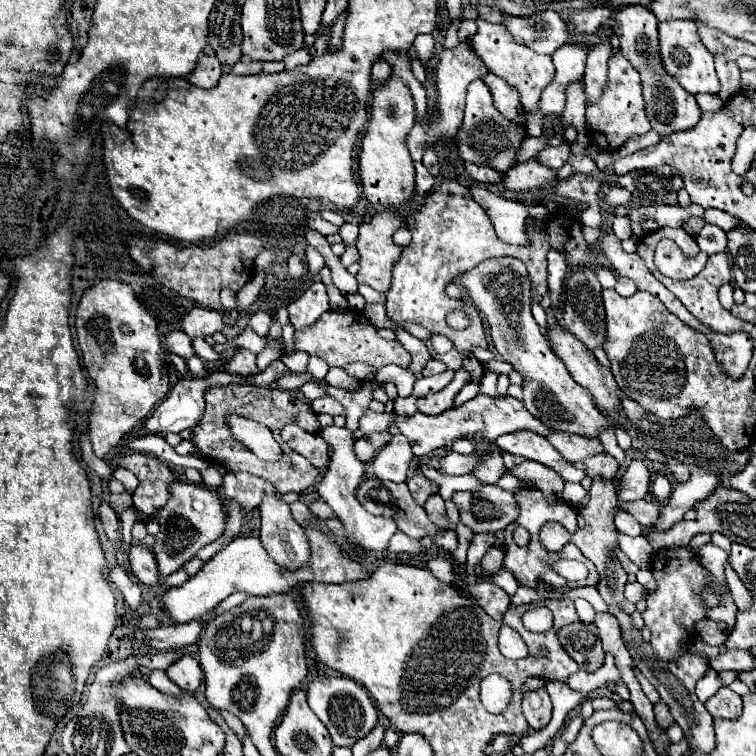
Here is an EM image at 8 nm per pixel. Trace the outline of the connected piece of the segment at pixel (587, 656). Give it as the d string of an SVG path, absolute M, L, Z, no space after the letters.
M570 624L560 632L560 642L564 650L578 662L578 666L586 672L596 672L604 664L604 650L598 636L598 628L594 624Z

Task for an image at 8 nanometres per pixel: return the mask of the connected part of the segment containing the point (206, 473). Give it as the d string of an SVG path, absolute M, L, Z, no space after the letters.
M208 466L208 468L200 470L200 472L202 472L202 478L204 478L204 484L206 484L206 486L210 486L210 488L218 488L218 486L222 484L222 474L220 474L216 468Z

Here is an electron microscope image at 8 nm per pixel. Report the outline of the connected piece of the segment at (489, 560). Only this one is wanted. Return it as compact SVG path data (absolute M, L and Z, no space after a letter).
M490 546L482 558L482 570L488 574L494 574L502 568L502 564L504 564L504 552L498 550L496 546Z

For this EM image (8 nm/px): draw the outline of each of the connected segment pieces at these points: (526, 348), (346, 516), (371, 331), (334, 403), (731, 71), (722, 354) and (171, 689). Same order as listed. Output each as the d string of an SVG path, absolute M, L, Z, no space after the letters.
M490 258L480 262L474 270L458 276L458 282L464 286L472 304L482 312L484 320L490 324L490 334L498 354L512 364L516 372L522 374L524 406L536 418L546 422L552 430L564 430L580 436L598 436L604 428L610 428L610 422L594 406L590 392L576 384L568 374L562 360L552 352L546 336L532 318L530 312L530 276L526 264L518 258Z
M328 426L328 428L322 428L320 430L320 436L330 444L334 446L334 456L330 460L330 466L324 474L324 478L320 480L318 484L318 496L336 512L336 516L340 518L340 522L344 524L346 528L346 534L352 542L366 542L366 550L382 550L388 546L390 538L394 536L396 532L396 524L394 520L388 520L388 518L374 518L370 516L356 500L354 492L364 476L364 464L356 458L354 454L354 438L352 434L346 430L346 428L336 428L336 426Z
M354 310L324 312L312 326L296 330L294 350L302 350L306 354L318 356L324 362L328 362L328 366L338 366L338 368L350 362L364 362L364 364L374 366L376 370L380 370L386 364L396 364L400 368L408 368L410 364L410 354L404 350L404 346L398 340L388 342L380 338L376 328Z
M324 396L324 398L314 400L314 402L310 402L310 406L312 406L312 410L314 410L316 414L326 412L326 414L330 414L330 416L346 416L342 404L340 404L338 400L330 398L330 396Z
M716 54L716 72L720 78L720 92L718 96L728 102L732 96L736 96L740 92L740 70L738 64L734 60L724 58L722 54Z
M714 332L714 338L710 340L712 340L716 360L728 372L728 376L732 378L742 376L754 352L752 338L746 332L730 332L730 334Z
M152 670L148 682L150 682L154 688L158 688L160 692L164 692L164 694L170 694L170 696L178 696L178 694L180 694L180 688L166 676L164 670Z

